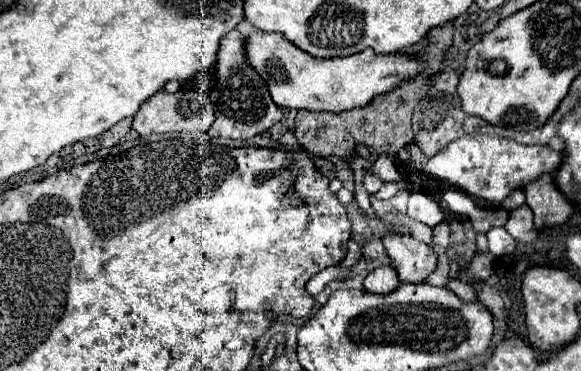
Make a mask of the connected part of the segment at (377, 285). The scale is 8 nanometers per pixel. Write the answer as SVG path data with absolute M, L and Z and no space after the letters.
M378 266L364 278L364 288L374 294L390 294L400 284L396 272L390 266Z

